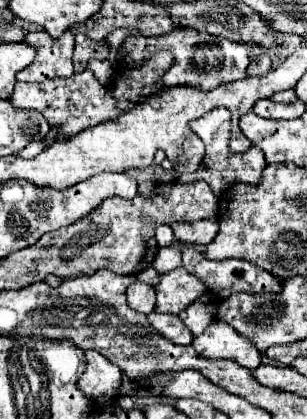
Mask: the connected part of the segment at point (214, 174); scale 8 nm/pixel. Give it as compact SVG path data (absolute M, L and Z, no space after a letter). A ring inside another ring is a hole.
M216 108L216 110L210 110L208 114L204 114L204 116L200 116L198 120L192 122L192 130L206 144L206 156L204 156L204 162L200 164L200 170L196 170L196 174L188 174L188 178L178 178L178 182L204 180L204 182L208 182L208 186L212 188L212 192L216 196L220 196L234 182L260 182L262 170L266 166L264 154L262 154L262 150L258 146L252 146L244 154L234 154L228 148L228 140L230 140L230 112L226 108Z

